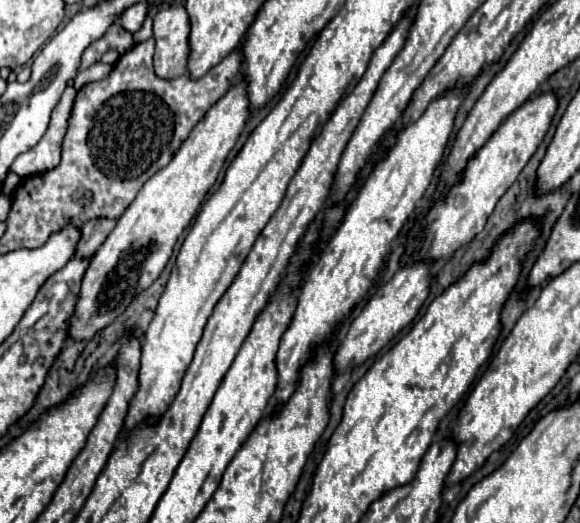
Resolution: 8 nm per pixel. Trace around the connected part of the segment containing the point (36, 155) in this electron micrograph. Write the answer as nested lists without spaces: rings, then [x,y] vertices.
[[[69,84],[65,92],[61,94],[61,100],[57,102],[57,108],[53,108],[51,112],[51,122],[49,122],[45,136],[29,152],[23,152],[21,156],[17,156],[17,160],[11,164],[11,172],[25,178],[31,174],[47,172],[59,164],[61,144],[67,132],[67,122],[69,122],[69,114],[73,108],[75,94],[77,90]]]

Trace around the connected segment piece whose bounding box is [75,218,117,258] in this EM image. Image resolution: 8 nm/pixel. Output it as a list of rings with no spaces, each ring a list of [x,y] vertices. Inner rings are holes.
[[[99,218],[99,220],[89,220],[87,224],[83,224],[81,238],[75,246],[75,258],[91,258],[99,250],[99,246],[105,242],[109,232],[115,228],[115,222],[117,220]]]

